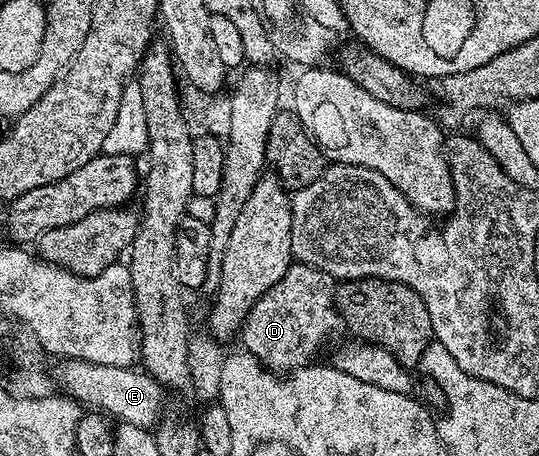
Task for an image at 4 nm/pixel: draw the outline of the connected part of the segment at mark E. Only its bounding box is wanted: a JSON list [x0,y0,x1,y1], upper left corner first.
[59,358,166,429]

